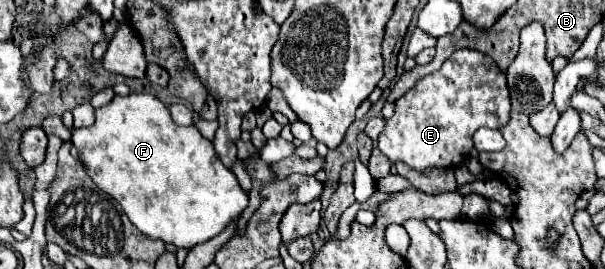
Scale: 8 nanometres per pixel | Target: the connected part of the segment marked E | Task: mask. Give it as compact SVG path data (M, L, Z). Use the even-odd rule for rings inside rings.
M456 50L440 70L428 74L422 78L408 94L404 94L396 102L394 116L386 120L386 128L378 138L378 148L382 154L386 154L392 162L400 160L408 164L414 170L426 170L426 168L452 168L462 162L474 148L472 134L478 128L502 128L510 120L510 92L506 86L506 74L494 66L486 54L478 54L476 50Z

